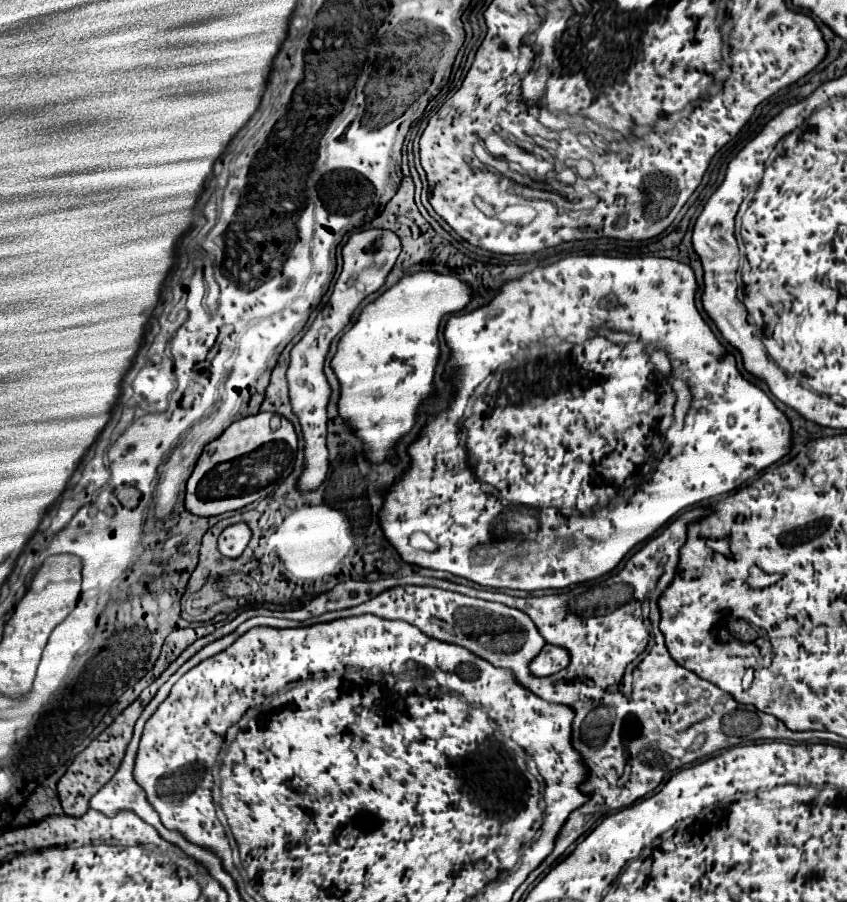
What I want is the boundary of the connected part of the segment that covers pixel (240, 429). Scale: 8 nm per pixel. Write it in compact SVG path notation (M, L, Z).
M256 414L230 424L222 436L204 446L186 488L186 510L210 518L240 510L268 496L294 468L298 438L294 426L276 414Z

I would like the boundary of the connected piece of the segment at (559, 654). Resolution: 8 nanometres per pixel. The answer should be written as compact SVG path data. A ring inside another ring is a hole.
M546 644L546 646L540 650L540 654L530 662L530 670L532 670L532 674L536 674L538 678L556 674L556 672L564 670L564 666L568 666L568 652L566 652L564 648L550 646L550 644Z

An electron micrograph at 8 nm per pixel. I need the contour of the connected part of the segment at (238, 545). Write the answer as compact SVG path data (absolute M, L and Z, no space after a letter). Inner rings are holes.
M232 524L220 534L218 548L224 556L238 558L248 542L250 542L250 528L246 524Z

